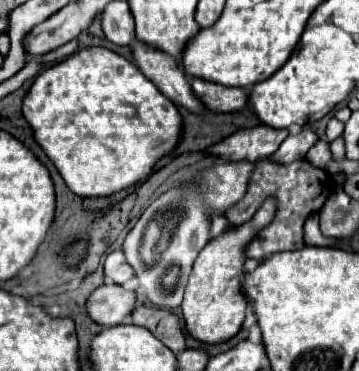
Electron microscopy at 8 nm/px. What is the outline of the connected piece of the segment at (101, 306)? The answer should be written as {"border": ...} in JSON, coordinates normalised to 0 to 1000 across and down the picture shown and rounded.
{"border":[[[318,763],[279,768],[240,811],[245,854],[284,881],[357,871],[357,849],[368,849],[373,827],[379,790],[345,784],[345,774],[323,774]]]}

